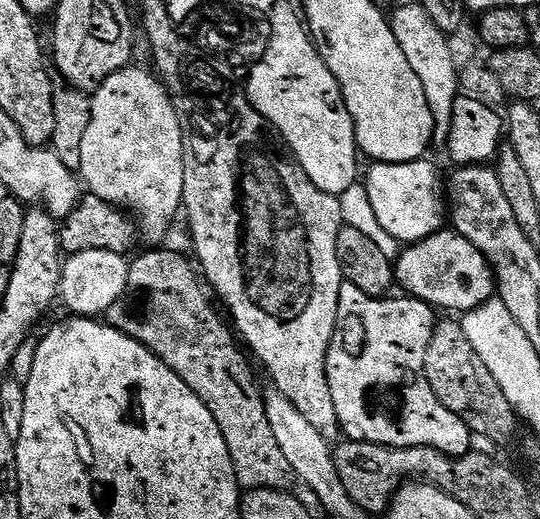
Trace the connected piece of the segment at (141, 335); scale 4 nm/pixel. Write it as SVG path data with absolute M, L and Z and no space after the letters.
M167 247L151 252L155 253L141 254L128 268L127 286L121 299L109 307L106 324L137 339L137 343L157 355L209 407L217 427L221 427L225 447L229 447L240 490L290 490L297 478L273 436L273 427L269 427L264 390L259 390L259 381L247 362L248 354L241 348L232 326L228 322L227 326L215 310L204 278L194 264L191 266L179 253L170 253Z

